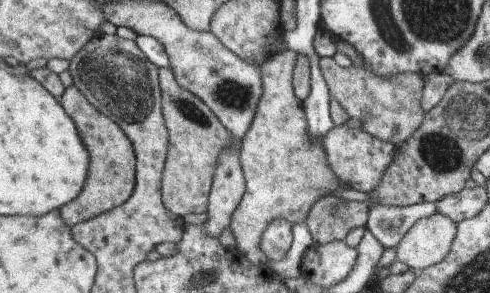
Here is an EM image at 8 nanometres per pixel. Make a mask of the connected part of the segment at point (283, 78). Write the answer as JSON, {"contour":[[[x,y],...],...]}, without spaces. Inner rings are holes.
{"contour":[[[285,49],[261,68],[264,91],[253,124],[243,138],[240,150],[240,159],[246,178],[246,191],[239,208],[234,212],[230,228],[236,239],[238,252],[245,255],[255,265],[267,266],[269,264],[270,258],[262,249],[262,236],[273,221],[285,219],[293,226],[303,224],[317,202],[327,195],[337,193],[340,188],[344,187],[328,161],[324,138],[312,137],[308,133],[309,121],[306,108],[294,89],[297,61],[297,52]]]}

